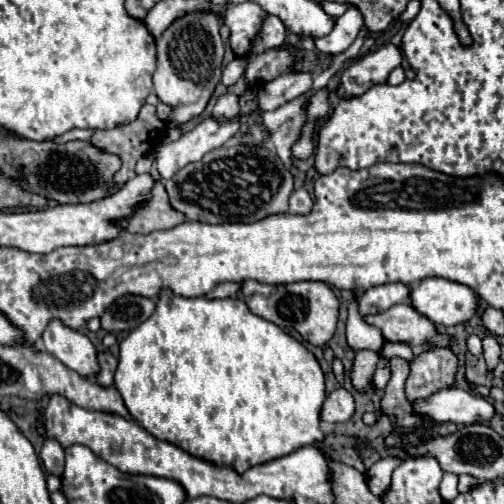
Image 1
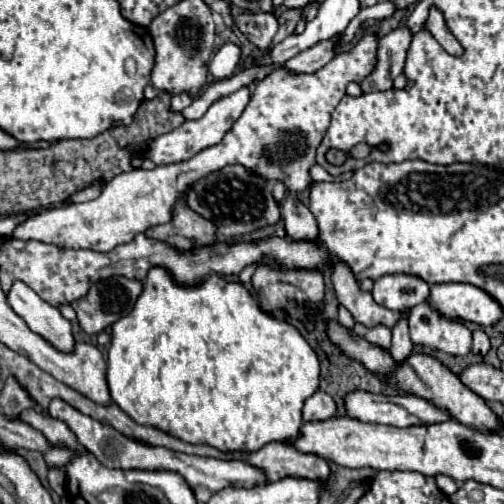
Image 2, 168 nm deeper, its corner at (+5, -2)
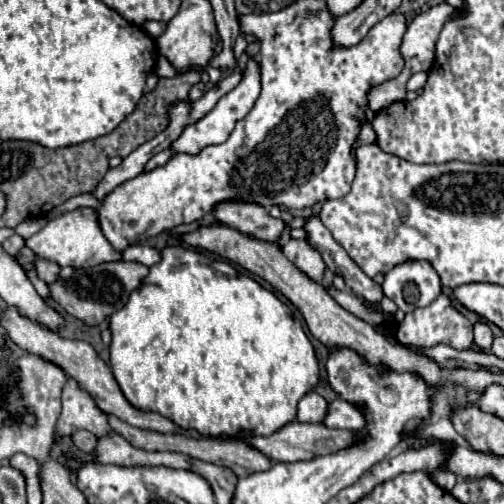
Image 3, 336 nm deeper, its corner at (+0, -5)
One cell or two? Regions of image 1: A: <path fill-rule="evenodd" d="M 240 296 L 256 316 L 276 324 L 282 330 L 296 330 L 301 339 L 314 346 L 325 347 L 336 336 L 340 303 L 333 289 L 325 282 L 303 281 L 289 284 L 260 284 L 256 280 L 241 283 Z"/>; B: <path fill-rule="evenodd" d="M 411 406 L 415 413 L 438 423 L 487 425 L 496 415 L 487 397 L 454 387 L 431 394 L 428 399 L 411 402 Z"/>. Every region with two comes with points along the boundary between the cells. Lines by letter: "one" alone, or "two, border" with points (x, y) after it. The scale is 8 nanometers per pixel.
A: one
B: one

